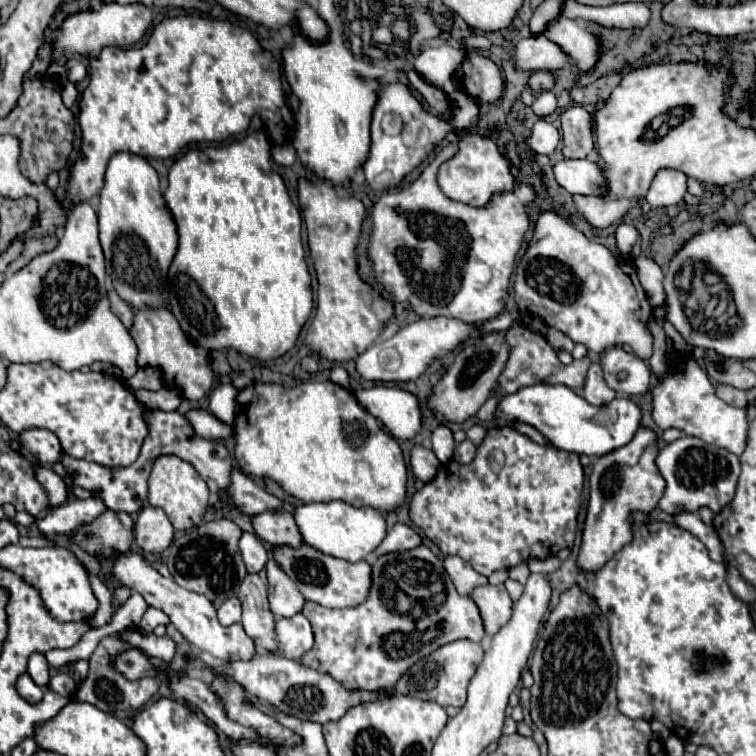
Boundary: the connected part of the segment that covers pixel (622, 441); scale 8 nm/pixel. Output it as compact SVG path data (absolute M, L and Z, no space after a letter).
M535 384L511 396L503 396L497 414L505 416L509 422L531 424L561 450L587 456L603 456L629 444L641 428L641 408L631 398L615 398L609 404L593 406L563 384Z

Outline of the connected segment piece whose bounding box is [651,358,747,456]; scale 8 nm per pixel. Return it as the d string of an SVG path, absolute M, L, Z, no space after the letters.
M687 358L679 368L663 374L663 380L651 390L653 396L653 420L661 430L677 428L687 436L701 438L707 444L727 448L741 456L747 440L747 410L735 408L717 398L715 386L711 384L707 372L697 364L695 358Z

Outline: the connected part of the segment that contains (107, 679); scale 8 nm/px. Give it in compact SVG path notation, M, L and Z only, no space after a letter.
M113 632L113 634L109 634L107 638L103 638L103 640L99 642L97 650L95 650L95 652L91 654L91 658L89 658L89 674L87 674L87 678L79 684L79 688L77 688L77 692L75 692L73 698L75 698L77 702L93 704L93 706L97 706L99 710L109 712L109 714L119 714L119 712L133 714L135 710L139 710L141 706L145 706L145 704L151 700L151 696L159 690L161 682L165 680L165 674L167 674L167 670L169 670L169 664L163 662L163 660L159 660L159 658L149 656L149 658L151 658L151 666L155 668L155 674L153 674L153 676L143 676L143 678L139 678L139 680L127 680L119 670L115 670L113 660L115 660L119 654L123 654L123 652L127 652L127 650L131 650L131 648L135 648L135 646L131 646L129 642L125 642L125 640L121 638L121 632Z

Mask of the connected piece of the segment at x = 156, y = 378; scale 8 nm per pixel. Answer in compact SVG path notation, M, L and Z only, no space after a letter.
M151 366L139 368L137 374L131 380L127 380L127 384L129 384L131 390L139 390L139 388L161 390L161 388L165 388L165 382L163 382L163 376L161 376L159 368L151 368Z

